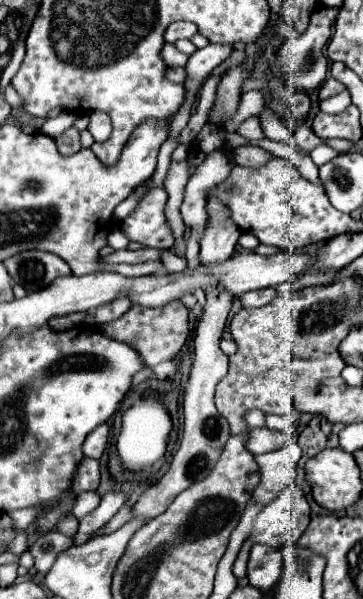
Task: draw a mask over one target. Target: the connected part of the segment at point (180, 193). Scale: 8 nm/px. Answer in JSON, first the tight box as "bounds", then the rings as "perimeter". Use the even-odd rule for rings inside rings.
{"bounds":[164,160,190,240],"perimeter":[[[188,160],[182,162],[172,162],[168,168],[168,174],[164,178],[164,188],[168,192],[168,202],[164,208],[168,226],[172,228],[172,234],[176,240],[184,236],[184,222],[180,218],[180,204],[184,202],[184,188],[190,180],[190,164]]]}

